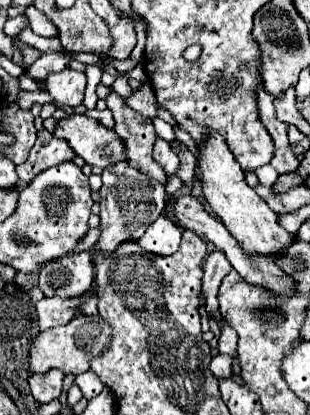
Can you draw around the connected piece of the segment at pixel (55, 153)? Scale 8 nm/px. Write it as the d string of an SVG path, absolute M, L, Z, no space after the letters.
M41 130L37 134L37 140L31 148L27 162L17 166L17 174L23 184L29 184L43 170L69 162L73 158L75 158L75 152L67 146L67 142L57 142L57 138L51 132Z

